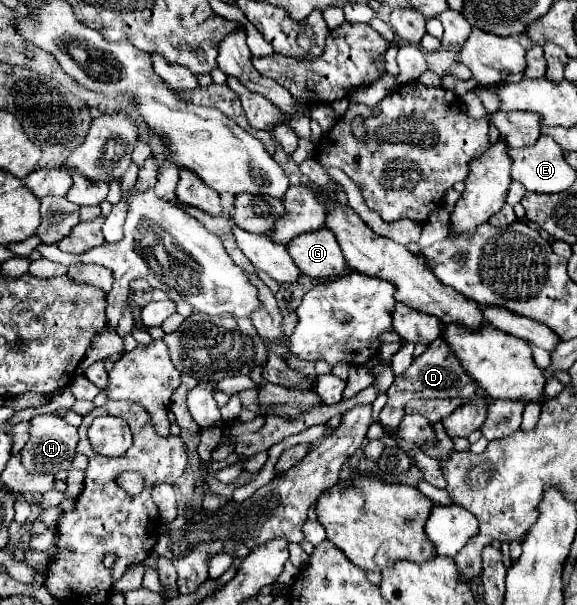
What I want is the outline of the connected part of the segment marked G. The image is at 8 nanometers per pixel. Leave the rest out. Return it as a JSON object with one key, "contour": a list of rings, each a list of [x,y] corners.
{"contour":[[[328,228],[304,232],[288,244],[288,252],[310,278],[338,278],[346,270],[346,258],[336,236]]]}

